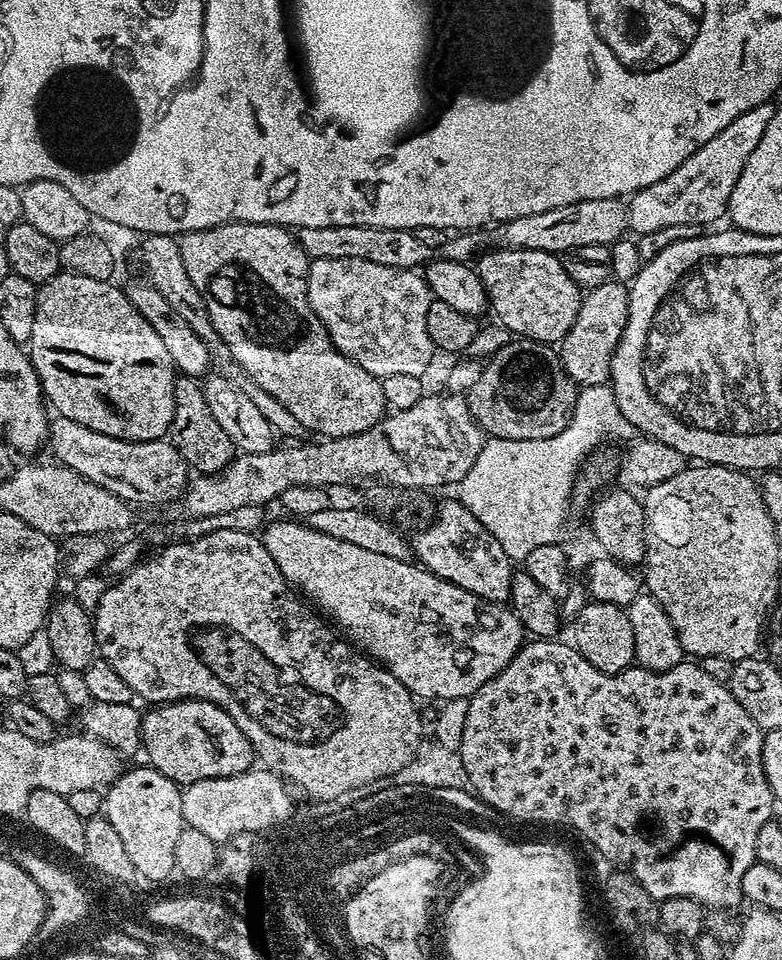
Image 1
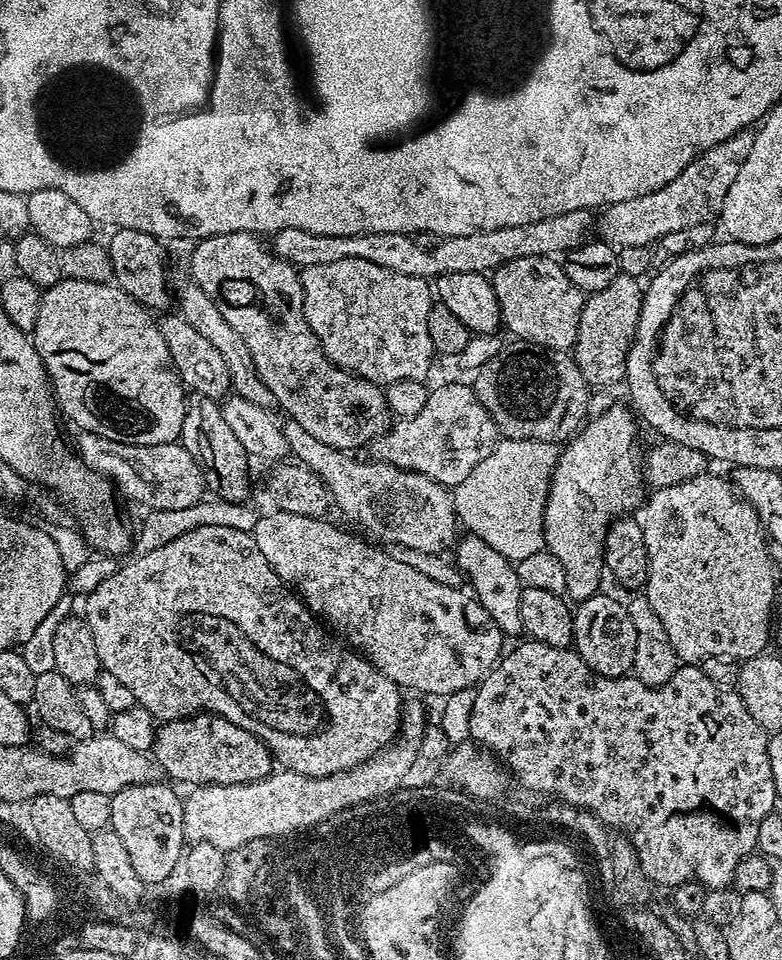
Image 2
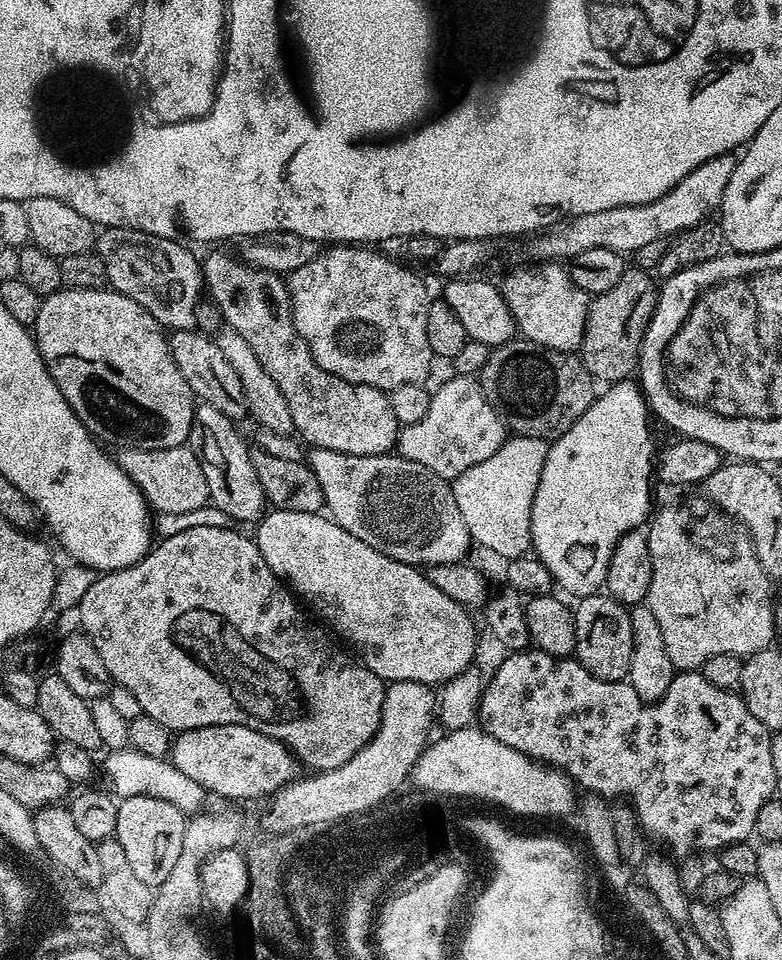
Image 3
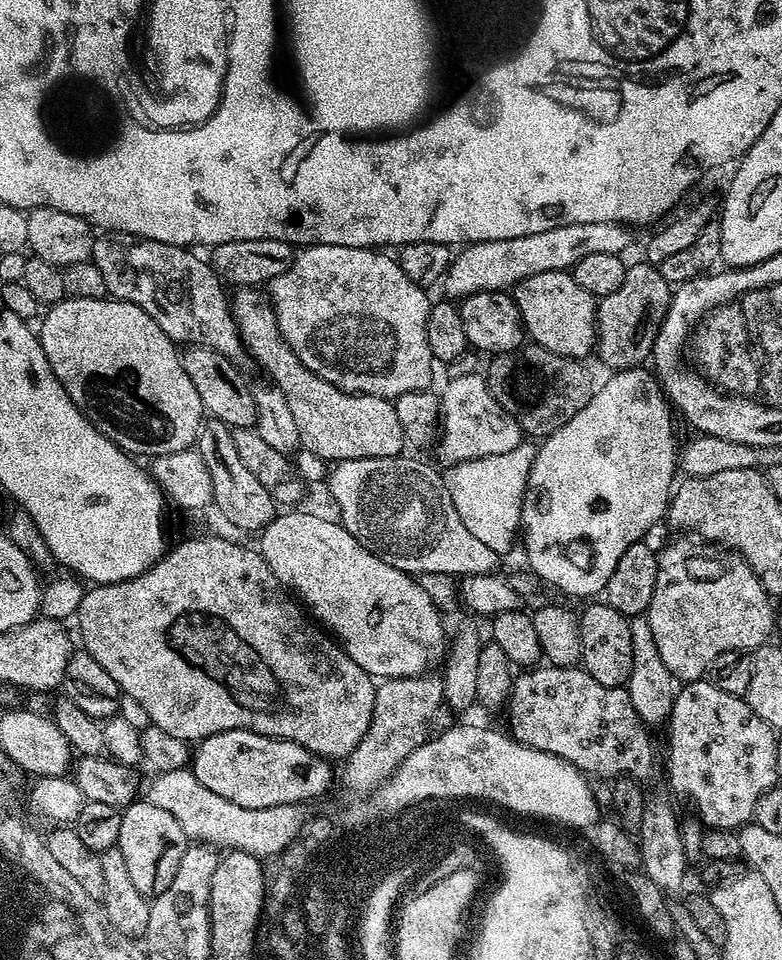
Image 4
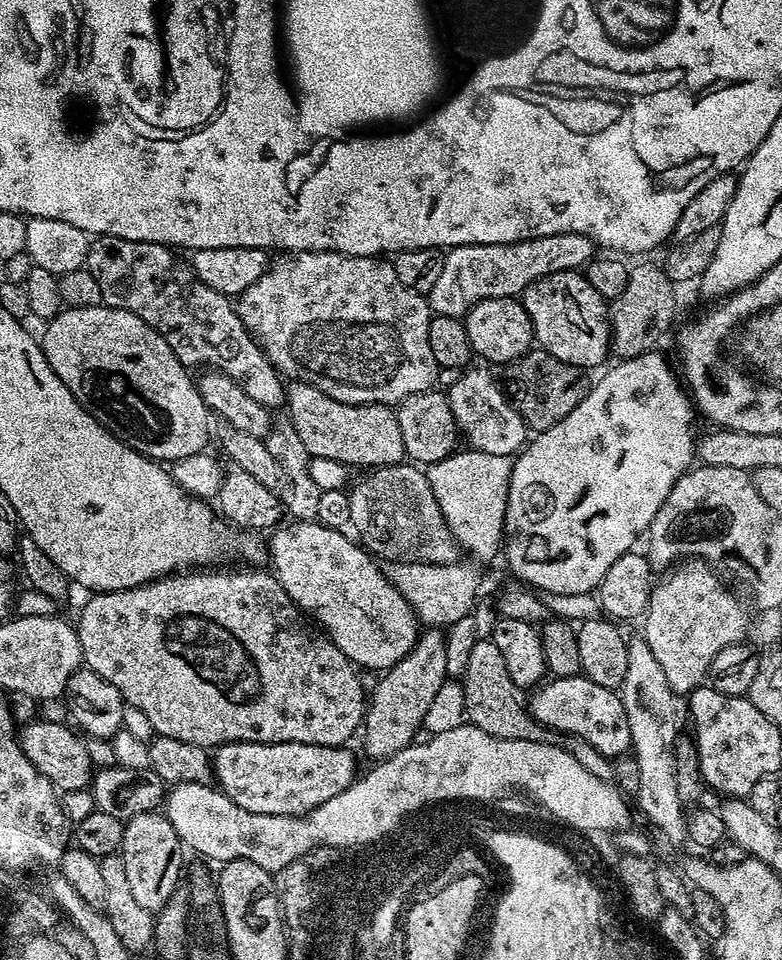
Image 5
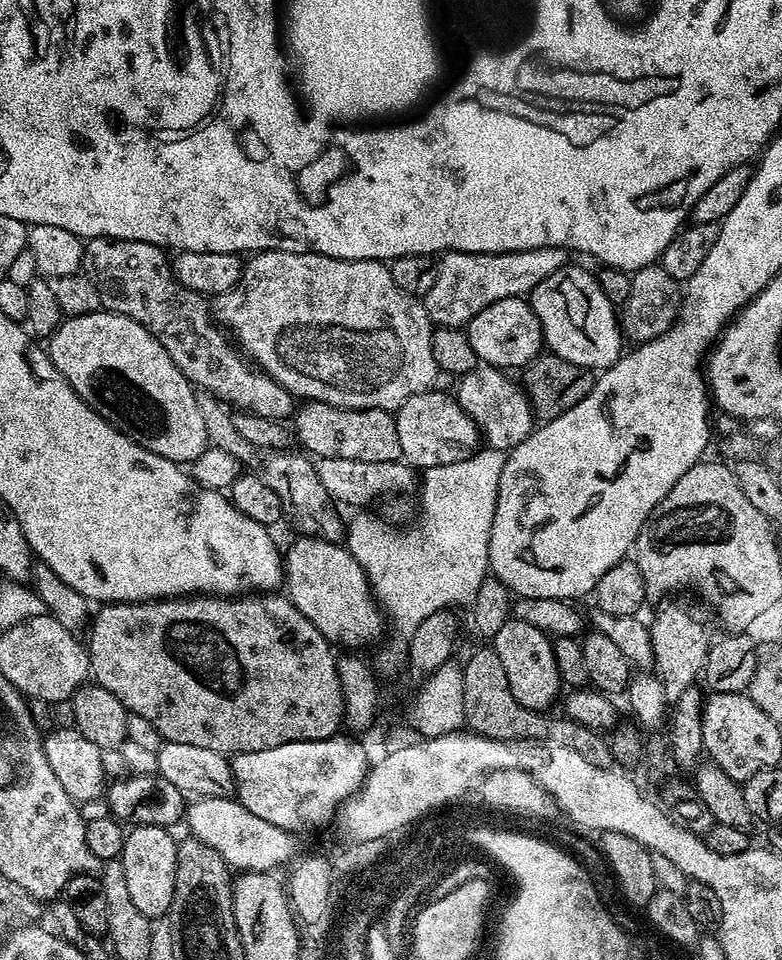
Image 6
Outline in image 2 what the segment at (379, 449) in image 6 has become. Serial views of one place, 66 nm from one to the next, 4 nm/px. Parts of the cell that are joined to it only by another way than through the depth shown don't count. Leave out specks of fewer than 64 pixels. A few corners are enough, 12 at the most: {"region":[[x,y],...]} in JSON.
{"region":[[254,232],[195,241],[279,411],[344,453],[390,427],[384,388],[330,362],[300,272]]}

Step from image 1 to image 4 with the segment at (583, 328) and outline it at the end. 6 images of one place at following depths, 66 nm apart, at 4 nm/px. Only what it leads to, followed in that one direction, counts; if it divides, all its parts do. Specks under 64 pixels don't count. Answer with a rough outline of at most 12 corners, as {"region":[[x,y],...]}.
{"region":[[638,260],[596,308],[596,356],[641,367],[672,300]]}

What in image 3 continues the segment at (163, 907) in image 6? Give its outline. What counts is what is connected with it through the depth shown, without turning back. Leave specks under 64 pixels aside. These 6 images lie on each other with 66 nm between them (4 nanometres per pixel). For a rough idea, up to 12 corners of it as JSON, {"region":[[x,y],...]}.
{"region":[[125,796],[114,839],[153,890],[182,854],[185,813]]}

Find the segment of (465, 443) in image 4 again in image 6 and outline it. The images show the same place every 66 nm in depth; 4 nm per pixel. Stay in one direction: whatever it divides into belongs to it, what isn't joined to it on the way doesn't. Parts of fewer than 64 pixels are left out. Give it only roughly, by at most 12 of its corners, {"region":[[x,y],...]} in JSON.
{"region":[[499,368],[459,377],[456,401],[507,453],[534,427],[523,387]]}

